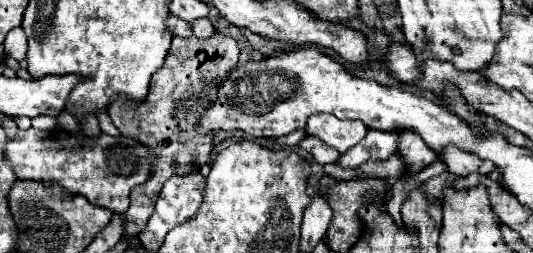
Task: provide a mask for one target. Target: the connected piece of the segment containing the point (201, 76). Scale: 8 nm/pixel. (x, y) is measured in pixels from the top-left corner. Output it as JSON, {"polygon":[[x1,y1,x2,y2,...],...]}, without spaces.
{"polygon":[[214,33,208,39,198,39,194,35,188,39,174,37,164,65,152,75,146,101,138,107,126,107,124,99,112,103,110,119,120,129,120,133,150,145,160,155,158,163,154,165,152,179,132,189,130,207,124,213,126,235,138,235,146,227,146,221,152,215,152,207,156,203,156,195,166,179,198,171,204,163,210,161,214,133,200,133,196,131,196,125,200,115,214,103,222,81,232,73,236,65,238,43,224,33]]}

